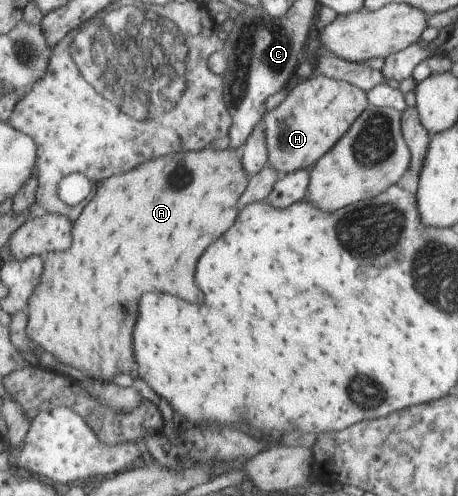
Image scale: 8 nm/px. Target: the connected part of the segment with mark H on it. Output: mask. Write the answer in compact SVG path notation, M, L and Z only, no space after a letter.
M325 75L295 80L289 86L285 100L266 113L266 135L270 154L269 164L281 175L312 169L343 137L351 125L366 112L369 94L361 87Z

